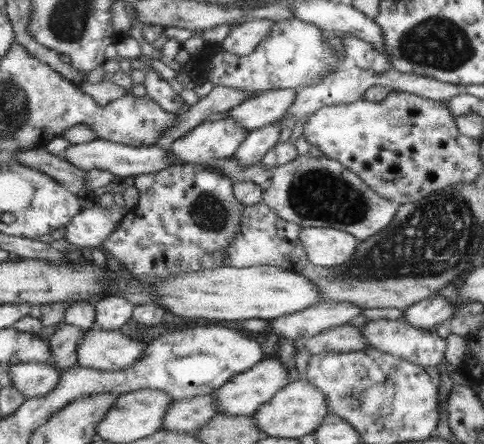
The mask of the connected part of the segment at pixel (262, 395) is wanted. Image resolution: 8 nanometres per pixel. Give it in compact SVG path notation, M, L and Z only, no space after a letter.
M277 358L263 359L251 370L236 375L229 383L219 387L216 393L213 393L213 396L217 398L219 413L253 416L261 406L269 403L277 395L277 392L287 387L292 382L292 379L293 376L287 364Z

